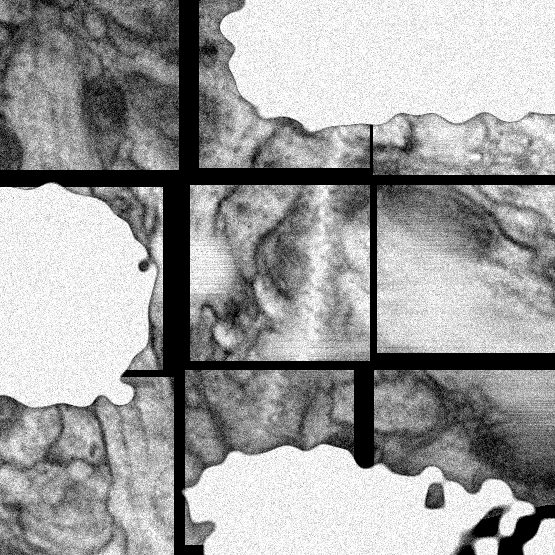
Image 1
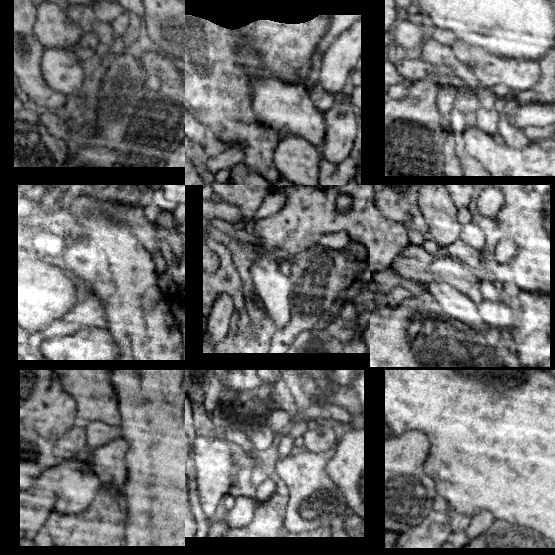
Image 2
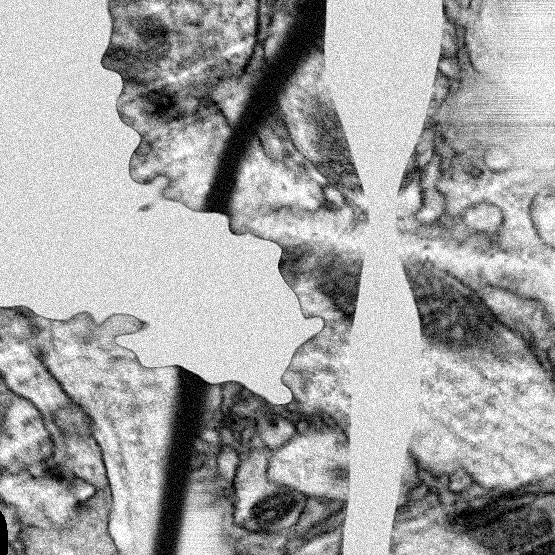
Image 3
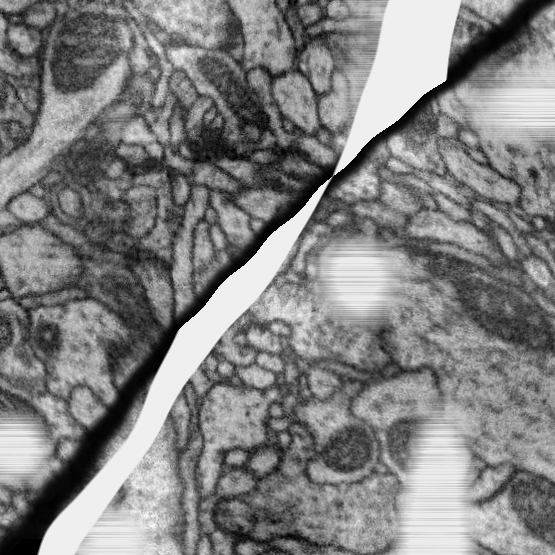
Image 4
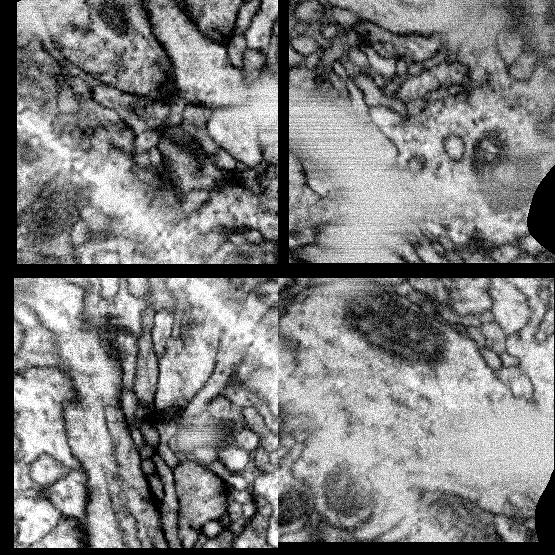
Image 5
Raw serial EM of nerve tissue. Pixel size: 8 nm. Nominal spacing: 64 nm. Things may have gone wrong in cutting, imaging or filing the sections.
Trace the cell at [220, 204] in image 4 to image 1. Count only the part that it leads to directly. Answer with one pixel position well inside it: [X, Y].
[266, 298]

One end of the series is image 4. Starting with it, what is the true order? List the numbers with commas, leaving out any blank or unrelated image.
4, 5, 2, 3, 1

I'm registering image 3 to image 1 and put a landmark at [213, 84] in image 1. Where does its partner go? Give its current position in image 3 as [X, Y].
[169, 127]

